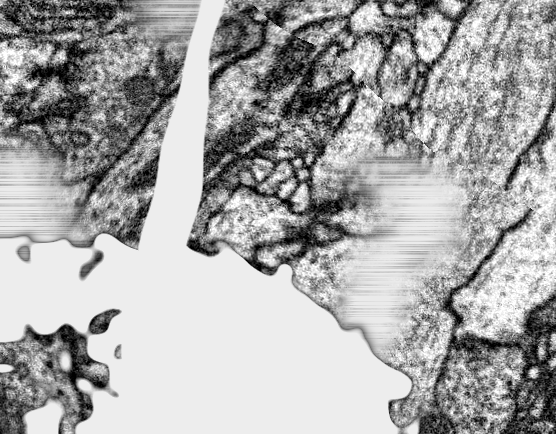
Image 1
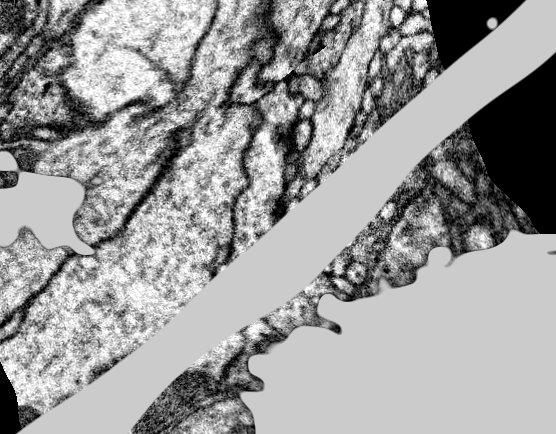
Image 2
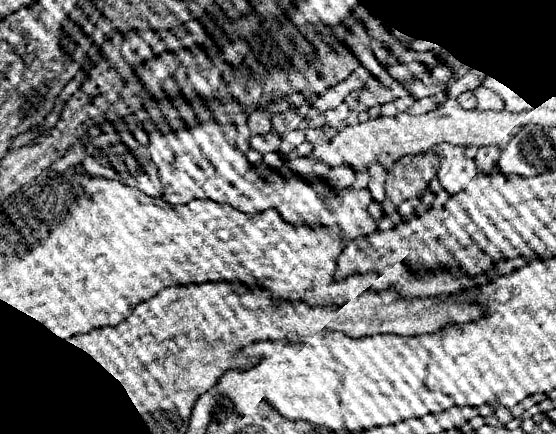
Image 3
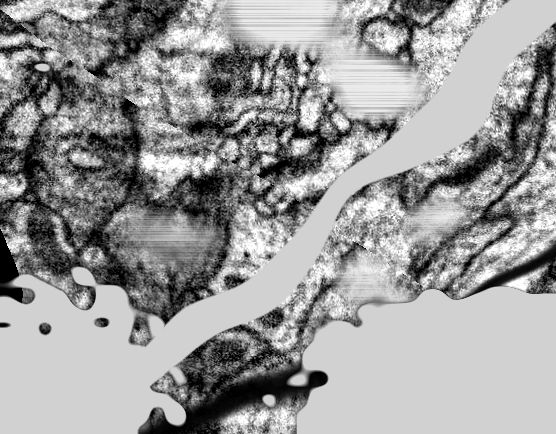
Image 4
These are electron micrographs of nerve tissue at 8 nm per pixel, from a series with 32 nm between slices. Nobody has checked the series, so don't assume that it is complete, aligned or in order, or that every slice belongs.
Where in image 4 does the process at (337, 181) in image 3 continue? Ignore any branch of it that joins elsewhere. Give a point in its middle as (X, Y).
(327, 131)

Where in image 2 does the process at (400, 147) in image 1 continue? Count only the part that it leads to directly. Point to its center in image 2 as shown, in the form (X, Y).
(310, 88)

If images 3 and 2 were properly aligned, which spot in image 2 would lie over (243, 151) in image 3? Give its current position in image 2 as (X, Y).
(331, 278)

